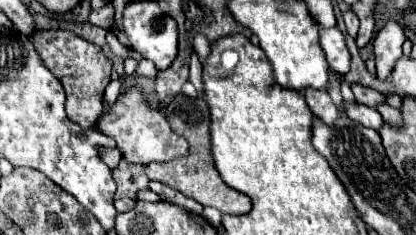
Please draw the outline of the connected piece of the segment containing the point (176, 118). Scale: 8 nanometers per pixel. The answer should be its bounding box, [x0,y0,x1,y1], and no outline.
[147,94,251,214]

